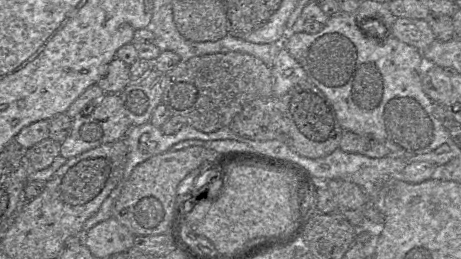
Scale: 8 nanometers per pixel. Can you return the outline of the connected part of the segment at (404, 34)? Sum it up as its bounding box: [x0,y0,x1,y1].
[390,18,436,52]

